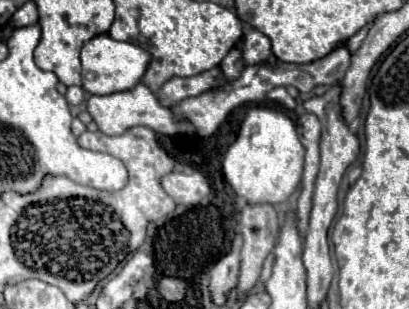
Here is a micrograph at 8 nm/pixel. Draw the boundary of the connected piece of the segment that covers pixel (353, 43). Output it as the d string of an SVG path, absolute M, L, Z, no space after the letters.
M373 21L368 23L365 27L359 30L353 37L348 40L348 49L351 54L354 54L362 44L362 41L366 38L370 27L373 25Z

